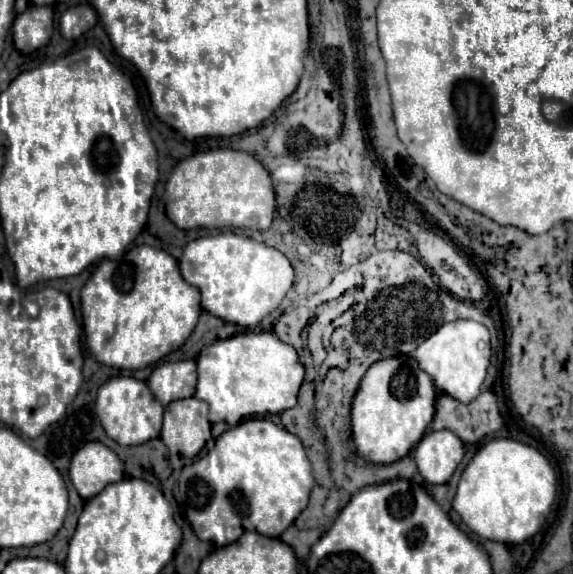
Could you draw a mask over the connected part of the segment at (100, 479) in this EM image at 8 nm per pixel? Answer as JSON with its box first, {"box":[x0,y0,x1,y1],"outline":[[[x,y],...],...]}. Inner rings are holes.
{"box":[70,442,124,500],"outline":[[[88,442],[72,456],[70,480],[80,498],[84,500],[90,500],[108,484],[120,482],[122,478],[124,478],[122,460],[102,442]]]}

